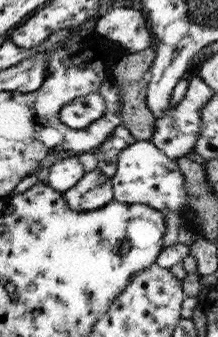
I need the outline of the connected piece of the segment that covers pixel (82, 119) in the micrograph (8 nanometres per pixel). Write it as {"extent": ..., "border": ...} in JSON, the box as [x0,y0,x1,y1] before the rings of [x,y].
{"extent":[58,93,104,129],"border":[[[93,93],[76,98],[72,100],[72,103],[66,104],[66,107],[58,112],[58,118],[68,128],[82,129],[104,115],[104,108],[100,96]]]}

